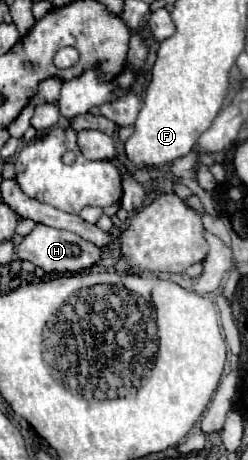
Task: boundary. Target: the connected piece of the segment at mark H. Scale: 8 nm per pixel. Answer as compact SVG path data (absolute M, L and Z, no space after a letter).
M37 224L33 228L33 232L29 232L23 242L17 246L17 254L21 260L29 260L35 266L43 268L45 272L81 272L93 264L99 262L101 258L101 250L95 244L89 244L87 240L83 240L81 236L77 236L75 232L69 230L57 230L57 228L49 228L43 224Z

